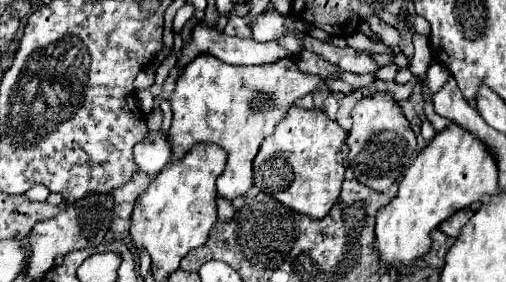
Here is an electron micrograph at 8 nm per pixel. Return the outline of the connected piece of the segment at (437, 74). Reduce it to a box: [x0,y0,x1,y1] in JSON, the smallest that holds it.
[417,61,449,93]

